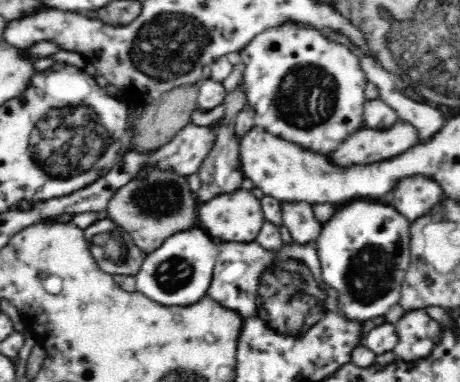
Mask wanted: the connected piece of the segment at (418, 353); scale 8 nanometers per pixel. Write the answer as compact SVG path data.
M424 309L413 310L396 321L398 342L392 349L397 359L414 362L427 357L439 341L440 324Z

